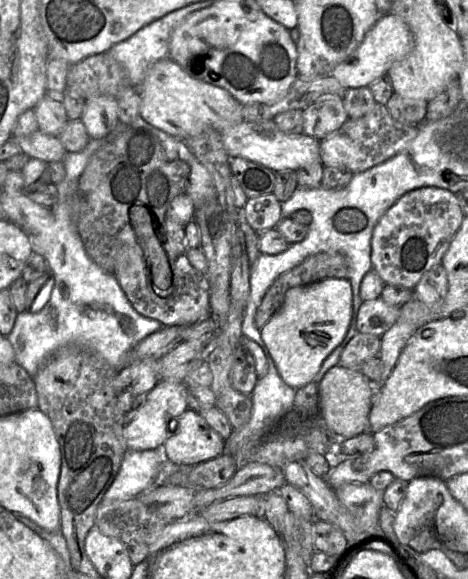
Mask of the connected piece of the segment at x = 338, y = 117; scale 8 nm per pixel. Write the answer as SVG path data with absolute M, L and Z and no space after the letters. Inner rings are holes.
M326 94L303 111L303 134L322 140L349 119L343 96Z

